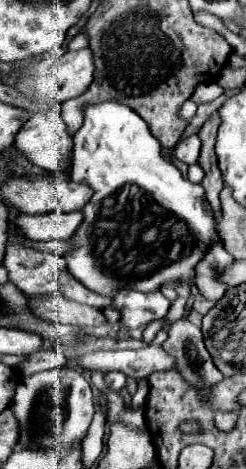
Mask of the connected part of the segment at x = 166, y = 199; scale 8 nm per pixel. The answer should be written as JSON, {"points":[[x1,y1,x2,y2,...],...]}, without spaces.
{"points":[[105,102,85,110,85,122,75,134,71,180,77,184,87,184,95,192,81,210,83,224,75,230,75,236,71,238,73,248,67,250,63,258,69,272,97,294,113,298,123,288,155,292,165,284,193,284,195,264,203,260,211,244,223,240,219,236,217,218,209,210,207,198,203,196,203,186,185,180,179,168,171,160,163,158,161,150,161,144,149,132,145,120,135,116,131,108,117,102]]}

